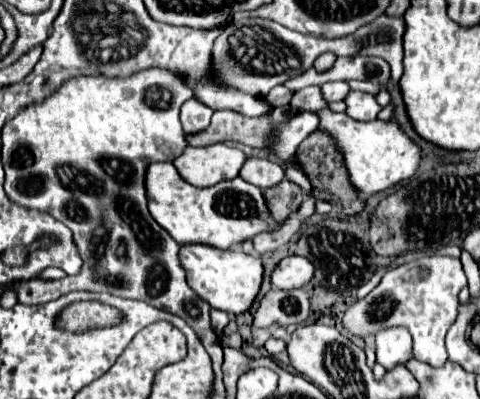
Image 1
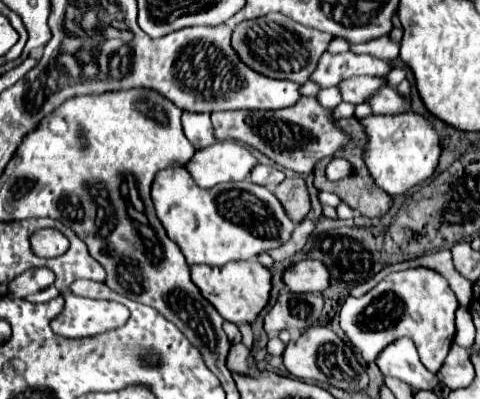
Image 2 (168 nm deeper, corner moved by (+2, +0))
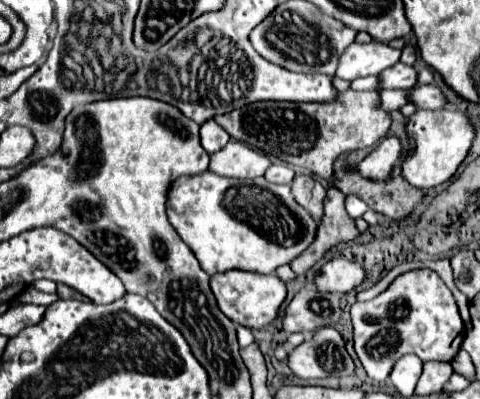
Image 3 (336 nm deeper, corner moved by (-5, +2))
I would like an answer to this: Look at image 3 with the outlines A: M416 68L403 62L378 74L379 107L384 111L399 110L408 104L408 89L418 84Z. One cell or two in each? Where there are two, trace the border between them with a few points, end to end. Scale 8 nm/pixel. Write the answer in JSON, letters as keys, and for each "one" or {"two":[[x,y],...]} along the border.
{"A":{"two":[[407,90],[380,89],[378,91]]}}

